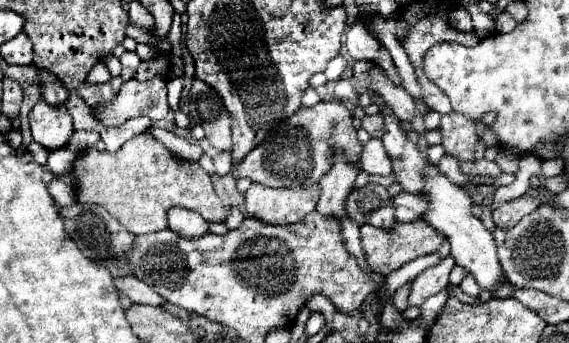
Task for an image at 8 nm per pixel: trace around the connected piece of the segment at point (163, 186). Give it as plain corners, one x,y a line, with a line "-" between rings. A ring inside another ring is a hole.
150,134
128,140
114,154
86,148
75,159
72,174
76,174
76,200
104,206
132,234
164,230
168,224
166,212
172,206
194,210
208,222
226,222
228,208
224,208
222,200
216,196
208,172
202,170
196,160
174,156

